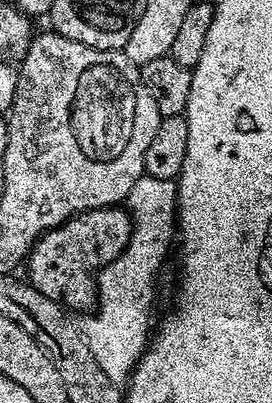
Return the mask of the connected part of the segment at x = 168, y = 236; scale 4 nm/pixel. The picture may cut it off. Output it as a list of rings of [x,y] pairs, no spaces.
[[[145,174],[130,190],[126,204],[132,218],[132,237],[120,257],[95,273],[98,307],[92,329],[86,332],[94,362],[102,366],[102,374],[117,386],[123,385],[132,375],[132,367],[140,361],[150,339],[148,319],[152,316],[152,299],[156,296],[156,275],[164,264],[168,243],[174,240],[174,217],[178,212],[177,181]]]

